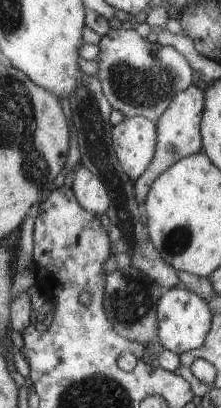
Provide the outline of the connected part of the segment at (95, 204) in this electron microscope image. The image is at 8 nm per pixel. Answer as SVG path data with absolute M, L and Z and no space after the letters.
M79 166L75 170L75 180L73 180L71 188L73 188L79 204L91 214L101 217L107 212L111 198L107 194L103 182L87 168Z

